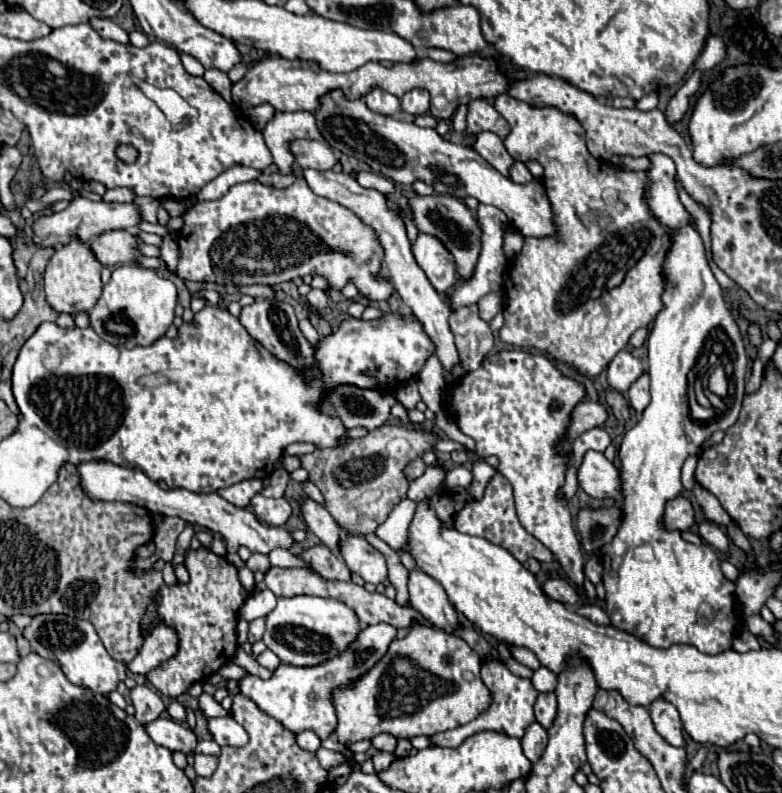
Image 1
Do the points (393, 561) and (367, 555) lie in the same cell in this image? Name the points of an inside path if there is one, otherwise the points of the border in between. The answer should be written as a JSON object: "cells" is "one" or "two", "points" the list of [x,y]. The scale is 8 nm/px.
{"cells":"two","points":[[365,537],[377,550],[379,550],[379,552],[381,552],[381,554],[383,554],[388,568],[387,579]]}

